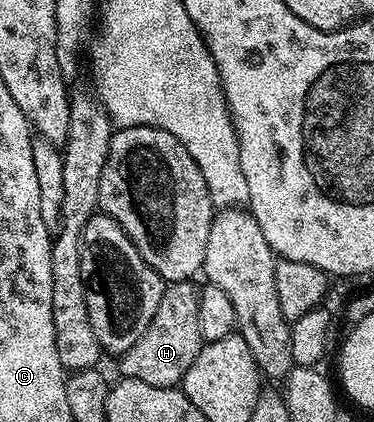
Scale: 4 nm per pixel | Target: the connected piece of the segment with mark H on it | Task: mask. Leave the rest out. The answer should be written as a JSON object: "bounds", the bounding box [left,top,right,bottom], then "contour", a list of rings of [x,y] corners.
{"bounds":[116,280,204,388],"contour":[[[176,280],[163,287],[160,306],[156,306],[148,330],[144,330],[134,345],[128,346],[128,350],[117,357],[116,364],[125,379],[148,382],[148,386],[161,388],[181,385],[184,374],[188,374],[188,366],[196,362],[196,354],[200,354],[204,343],[200,334],[199,291],[199,285],[190,280]]]}

